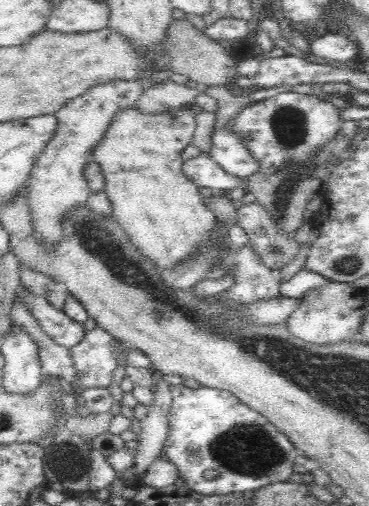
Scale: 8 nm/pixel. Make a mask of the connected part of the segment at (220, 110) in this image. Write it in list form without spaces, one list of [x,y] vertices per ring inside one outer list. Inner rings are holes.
[[[216,85],[202,87],[208,96],[217,100],[217,110],[214,112],[214,129],[223,127],[226,122],[231,121],[243,108],[254,104],[256,101],[248,96],[233,96],[228,89],[228,85]]]

